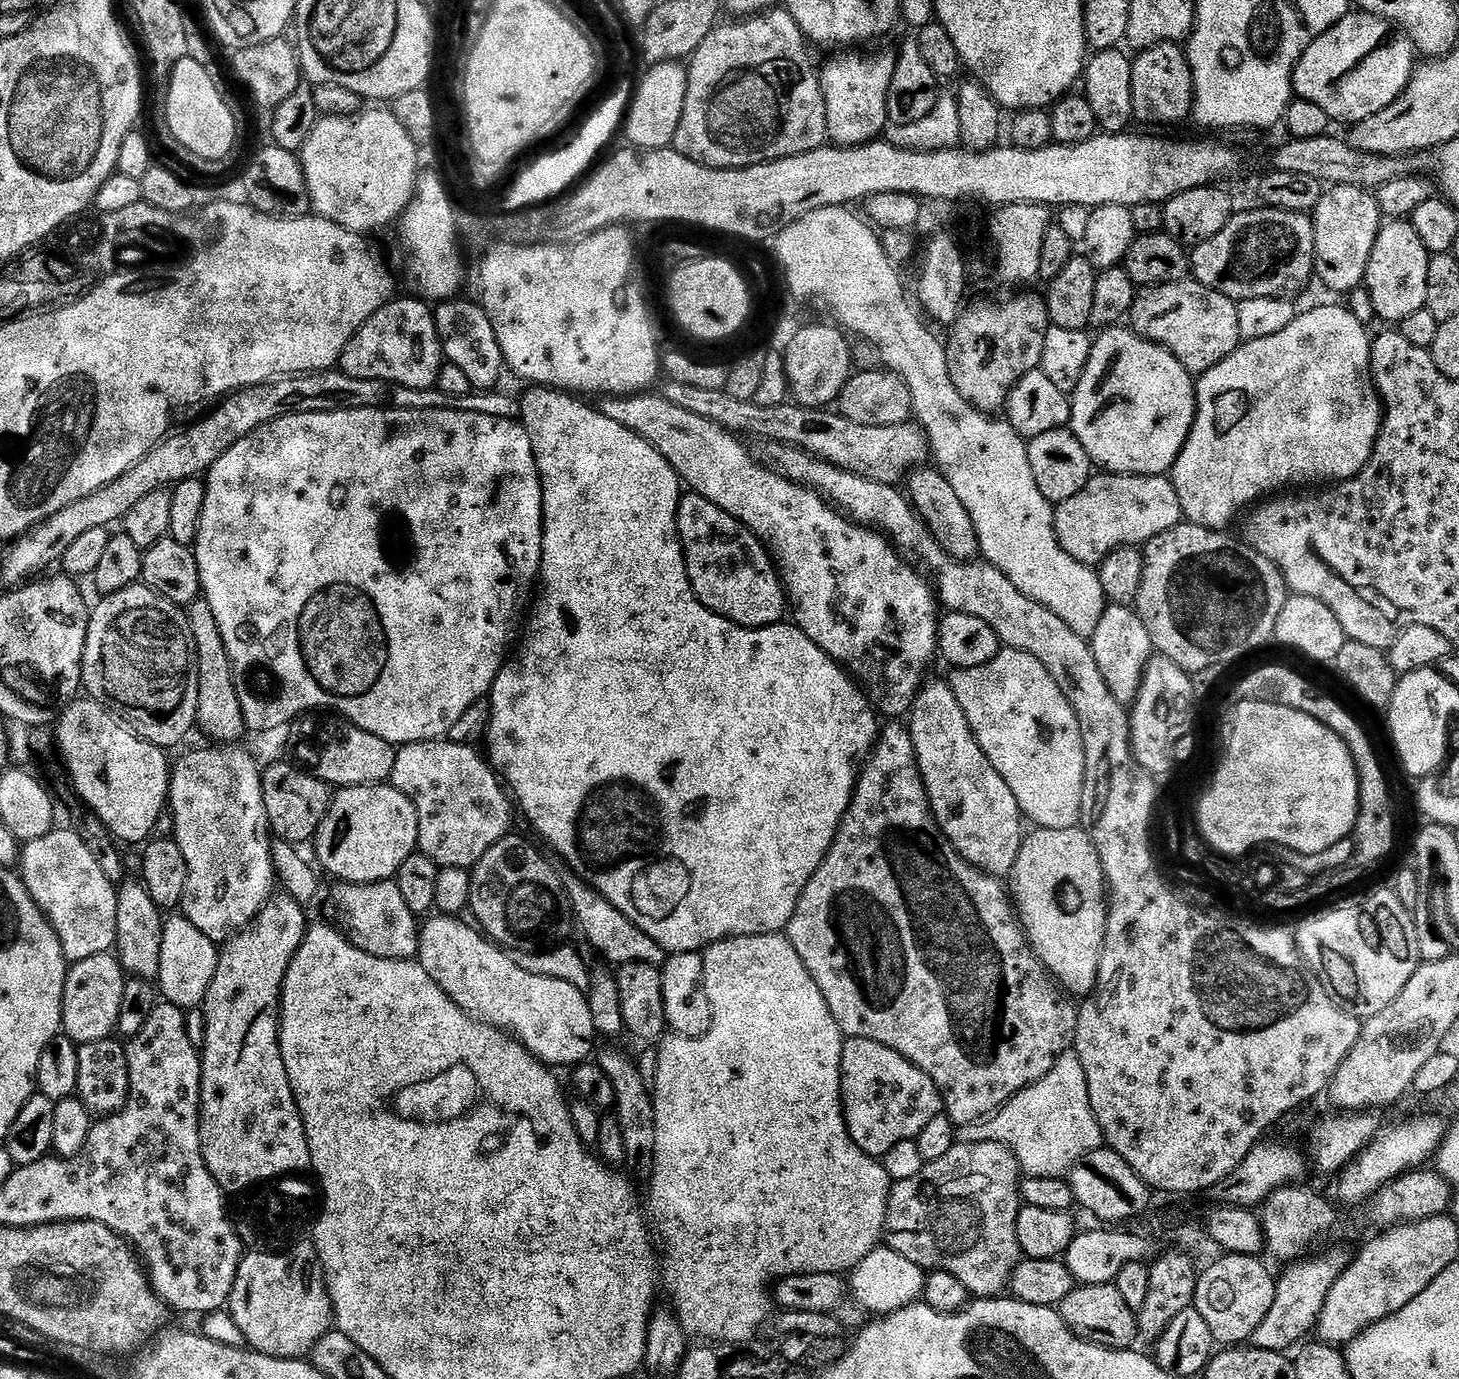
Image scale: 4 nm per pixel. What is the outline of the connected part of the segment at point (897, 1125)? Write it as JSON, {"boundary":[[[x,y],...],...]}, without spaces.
{"boundary":[[[866,1038],[849,1039],[844,1045],[842,1064],[842,1092],[844,1094],[844,1116],[848,1119],[848,1130],[852,1140],[868,1156],[882,1158],[898,1142],[916,1140],[926,1130],[931,1120],[942,1112],[940,1088],[914,1062],[902,1054],[890,1050],[890,1046]]]}

